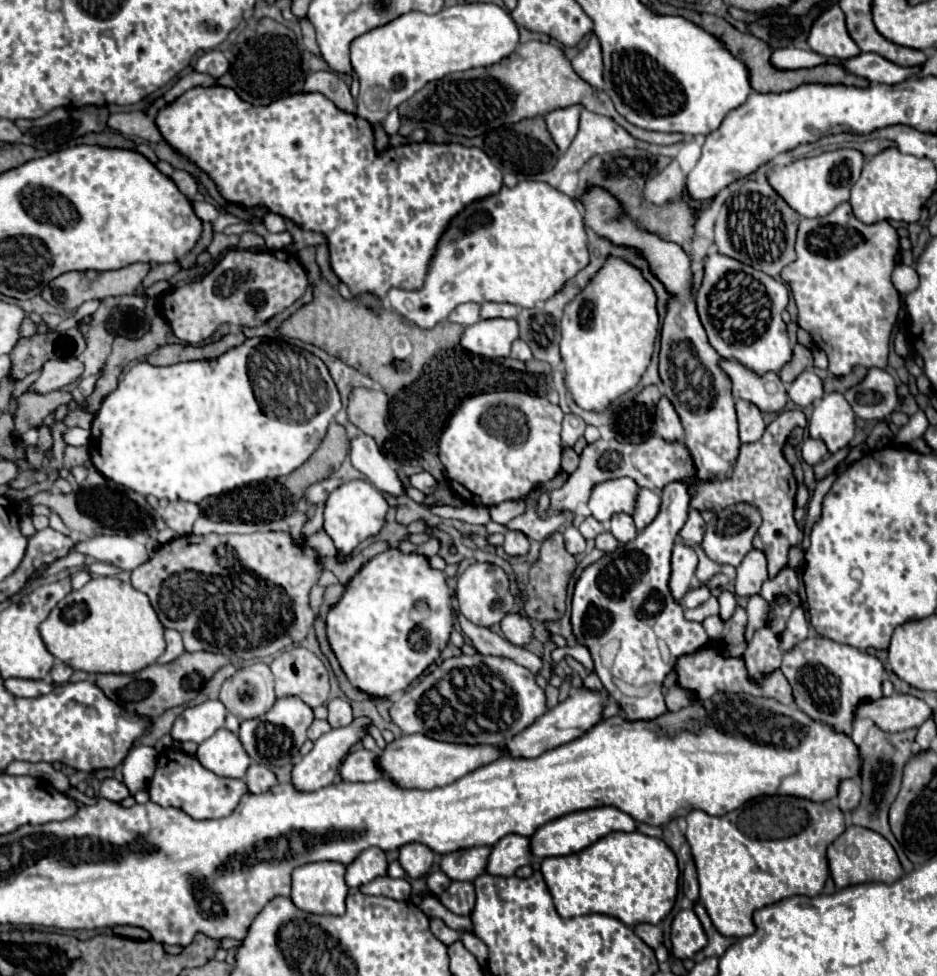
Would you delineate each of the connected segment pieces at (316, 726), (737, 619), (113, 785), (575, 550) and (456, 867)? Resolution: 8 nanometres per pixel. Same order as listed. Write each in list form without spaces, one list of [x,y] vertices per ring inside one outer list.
[[[314,720],[310,730],[308,730],[308,738],[314,742],[314,740],[318,740],[322,734],[326,734],[330,730],[332,730],[332,726],[328,724],[328,720]]]
[[[742,606],[736,608],[734,616],[724,624],[724,656],[742,656],[748,648],[748,642],[744,638],[746,632],[746,610]]]
[[[108,778],[108,780],[102,782],[98,796],[106,798],[110,802],[120,802],[120,800],[124,800],[128,796],[128,790],[126,790],[126,786],[122,782],[118,782],[114,778]]]
[[[568,526],[568,528],[564,530],[564,538],[566,538],[566,550],[568,550],[570,554],[580,554],[580,552],[584,552],[586,540],[582,538],[582,534],[580,534],[574,526]]]
[[[474,846],[444,854],[440,860],[440,870],[450,880],[474,880],[484,872],[486,860],[490,854],[490,846]]]

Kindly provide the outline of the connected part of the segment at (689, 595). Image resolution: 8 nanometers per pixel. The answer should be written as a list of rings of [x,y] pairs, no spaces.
[[[698,584],[698,586],[694,586],[694,588],[690,588],[690,590],[686,592],[686,596],[682,598],[682,604],[684,604],[686,608],[696,608],[696,606],[700,606],[702,602],[706,602],[708,598],[710,598],[708,586],[706,586],[706,584]]]

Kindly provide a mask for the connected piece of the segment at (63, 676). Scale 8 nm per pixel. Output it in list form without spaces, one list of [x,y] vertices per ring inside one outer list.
[[[56,662],[54,668],[50,670],[50,678],[52,678],[54,684],[66,684],[66,682],[70,680],[72,672],[74,672],[74,670],[72,670],[70,666],[66,666],[66,664],[62,664],[62,662]]]

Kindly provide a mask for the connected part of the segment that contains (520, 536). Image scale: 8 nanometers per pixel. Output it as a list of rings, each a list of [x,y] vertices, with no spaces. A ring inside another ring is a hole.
[[[508,530],[502,546],[504,546],[506,554],[510,554],[510,556],[524,556],[528,552],[528,538],[526,538],[524,532]]]

